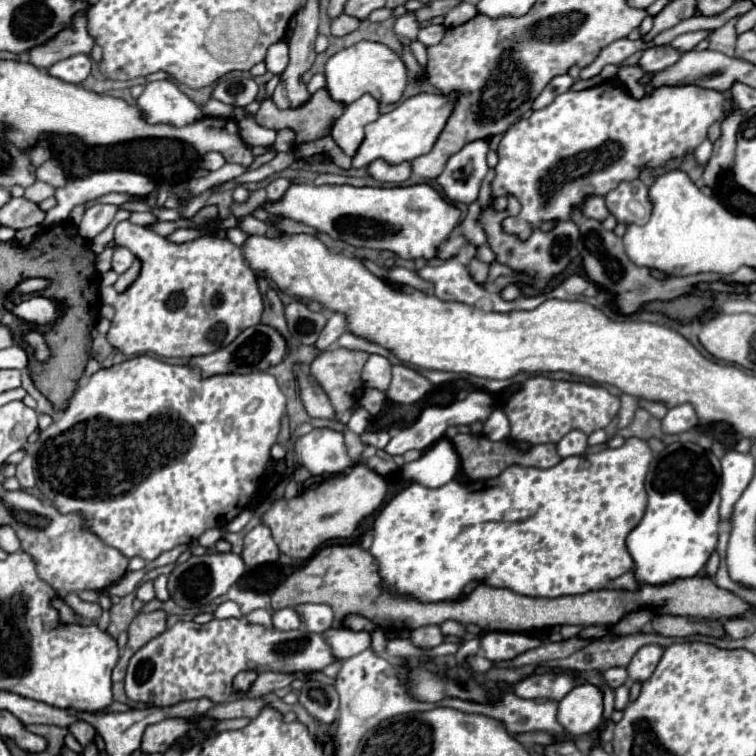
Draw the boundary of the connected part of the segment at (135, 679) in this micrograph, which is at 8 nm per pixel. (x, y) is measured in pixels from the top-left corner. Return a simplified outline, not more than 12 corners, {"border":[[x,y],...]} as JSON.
{"border":[[177,622],[133,654],[125,694],[225,704],[239,672],[319,672],[323,636]]}

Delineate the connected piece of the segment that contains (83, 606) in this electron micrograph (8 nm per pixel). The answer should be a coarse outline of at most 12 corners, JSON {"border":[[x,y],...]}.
{"border":[[73,592],[65,604],[81,616],[83,622],[99,620],[103,612],[99,604],[83,602]]}

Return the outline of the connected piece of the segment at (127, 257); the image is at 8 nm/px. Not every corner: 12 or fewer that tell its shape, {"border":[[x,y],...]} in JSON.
{"border":[[127,248],[113,254],[113,270],[123,274],[133,264],[135,256]]}

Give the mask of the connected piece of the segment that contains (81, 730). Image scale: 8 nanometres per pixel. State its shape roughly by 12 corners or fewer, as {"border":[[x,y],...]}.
{"border":[[87,722],[69,726],[81,746],[95,742],[95,728]]}

